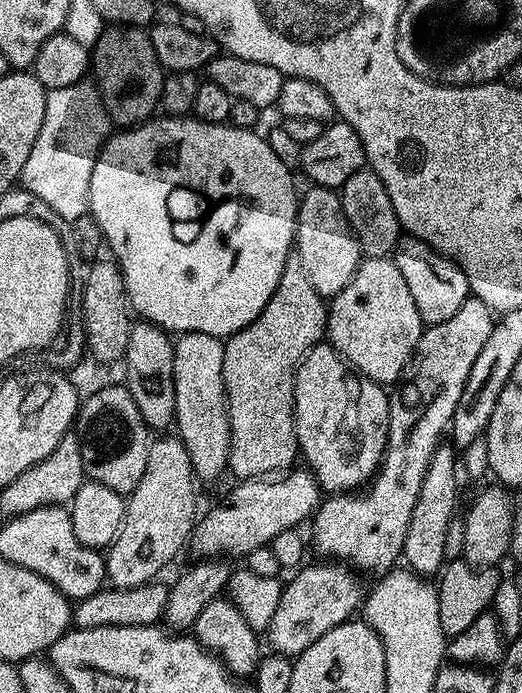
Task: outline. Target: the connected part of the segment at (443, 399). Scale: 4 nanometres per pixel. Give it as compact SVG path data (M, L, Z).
M469 295L468 300L462 302L462 310L458 310L454 318L446 318L446 322L425 327L410 362L404 367L398 383L391 389L388 398L388 441L375 476L367 486L351 494L332 494L321 499L319 508L311 517L310 544L314 552L316 548L320 555L317 557L327 558L332 562L352 560L351 567L361 573L383 574L397 567L404 555L406 530L410 527L410 514L414 514L414 502L418 502L418 490L422 490L422 478L426 478L430 458L441 447L440 435L449 431L454 406L458 406L458 398L462 398L462 386L466 386L470 366L474 366L478 354L482 354L482 346L486 346L486 338L490 338L493 323L494 314L486 306L486 302Z

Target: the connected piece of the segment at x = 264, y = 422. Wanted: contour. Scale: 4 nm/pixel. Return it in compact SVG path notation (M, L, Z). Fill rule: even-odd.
M294 254L289 255L286 266L282 270L282 278L278 278L278 286L274 286L274 294L270 294L270 302L262 306L262 314L250 322L242 330L235 332L233 336L224 340L224 361L222 362L222 374L224 375L224 399L228 402L228 425L230 426L230 446L228 447L227 471L233 472L236 478L260 478L265 474L280 474L291 469L295 460L298 460L298 445L296 442L296 415L294 414L294 382L296 381L296 371L302 362L302 358L316 344L325 339L328 330L328 304L325 297L310 286L310 278L306 278L306 270L302 270L302 262Z

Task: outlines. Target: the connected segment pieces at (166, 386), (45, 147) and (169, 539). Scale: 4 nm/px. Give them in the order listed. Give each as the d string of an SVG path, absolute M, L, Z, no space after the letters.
M147 322L133 323L126 342L122 361L125 376L123 379L126 381L129 394L134 398L134 406L138 406L138 414L142 414L144 425L149 430L171 429L176 418L173 343L173 337L169 333L157 324Z
M81 82L48 92L42 130L38 130L38 138L34 138L34 147L30 149L30 158L26 158L26 166L22 166L19 183L30 190L30 194L43 198L62 218L79 222L89 215L90 174L94 174L94 162L109 135L108 112L95 83Z
M172 434L161 435L164 436L161 440L153 439L149 443L146 474L142 474L142 482L138 482L138 486L127 497L124 509L124 525L107 549L106 580L111 587L129 588L155 581L159 577L156 575L179 554L180 547L189 543L196 527L198 519L198 511L196 512L197 481L194 479L190 454L180 439L175 435L168 435Z

